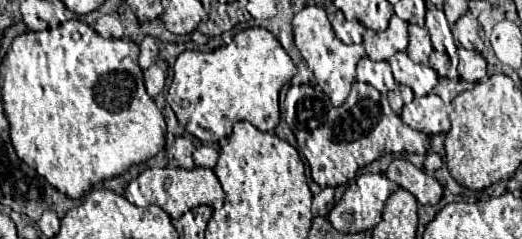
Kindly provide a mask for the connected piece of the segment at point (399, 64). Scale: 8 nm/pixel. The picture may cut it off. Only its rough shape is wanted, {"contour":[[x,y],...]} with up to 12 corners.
{"contour":[[406,52],[390,60],[396,84],[426,96],[438,82],[430,66],[414,64]]}

